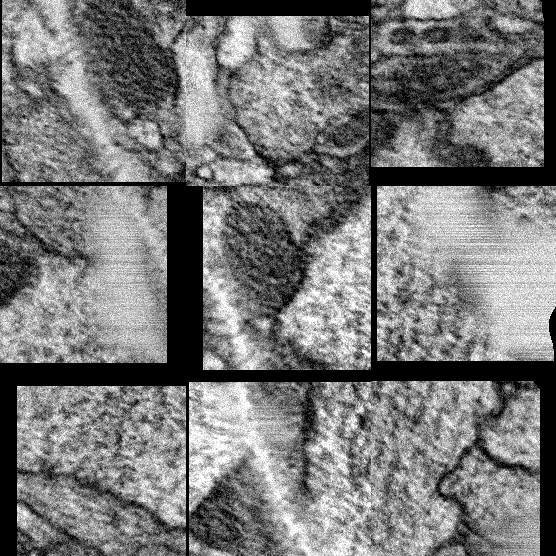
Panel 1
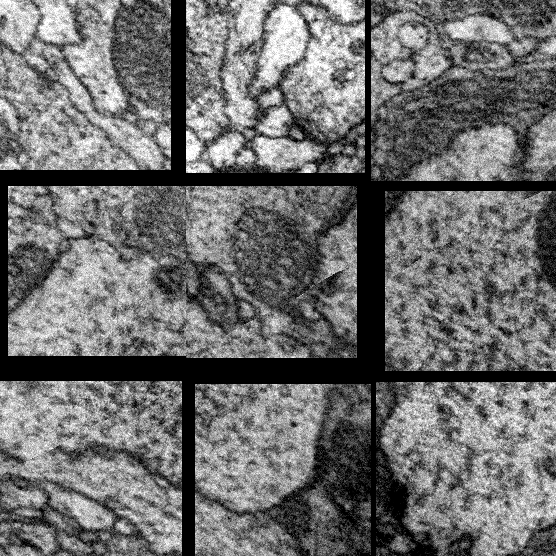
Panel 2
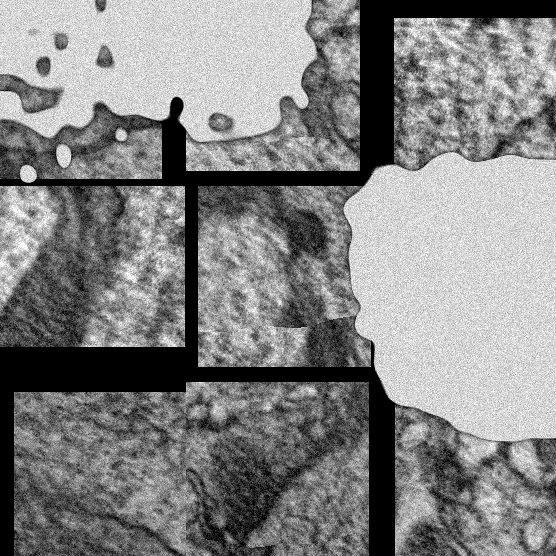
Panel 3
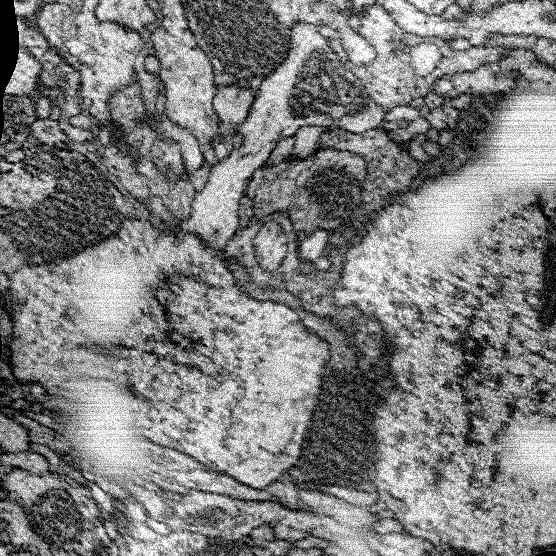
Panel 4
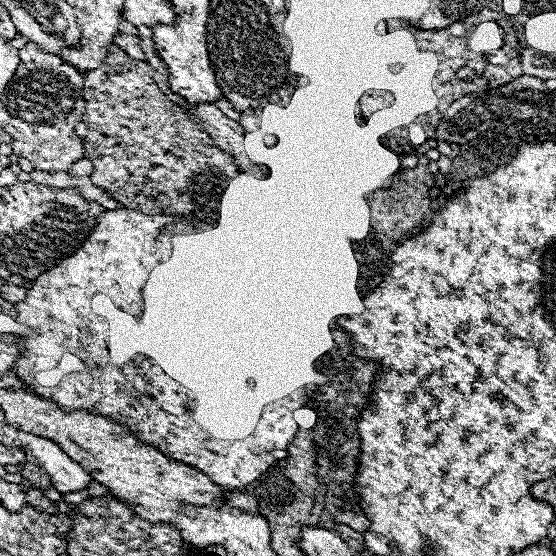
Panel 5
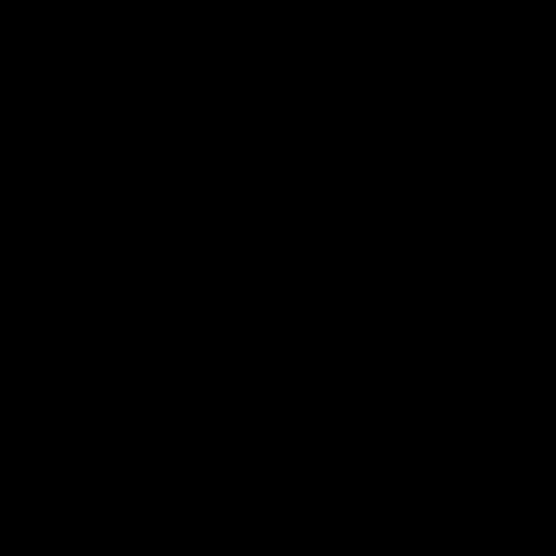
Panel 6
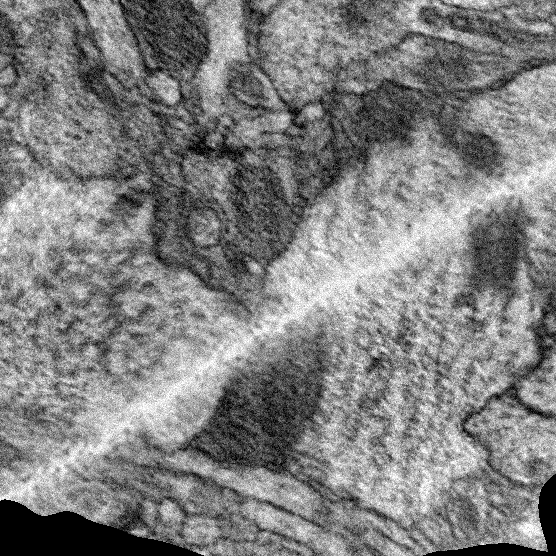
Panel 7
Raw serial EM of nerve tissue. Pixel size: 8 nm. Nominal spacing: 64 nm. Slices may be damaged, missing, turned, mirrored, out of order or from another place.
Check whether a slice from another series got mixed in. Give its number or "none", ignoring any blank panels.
none

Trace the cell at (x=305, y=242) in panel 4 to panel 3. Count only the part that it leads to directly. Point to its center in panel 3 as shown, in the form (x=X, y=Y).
(x=218, y=522)

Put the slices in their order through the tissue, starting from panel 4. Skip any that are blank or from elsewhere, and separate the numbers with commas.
4, 3, 7, 1, 5, 2

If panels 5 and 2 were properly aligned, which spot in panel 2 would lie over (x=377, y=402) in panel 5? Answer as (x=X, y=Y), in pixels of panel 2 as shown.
(x=390, y=415)

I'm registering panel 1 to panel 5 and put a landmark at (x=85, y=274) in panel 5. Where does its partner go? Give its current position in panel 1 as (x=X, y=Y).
(x=15, y=321)

